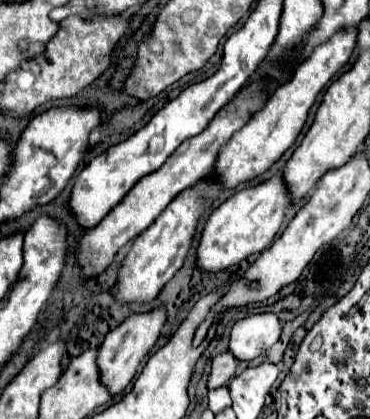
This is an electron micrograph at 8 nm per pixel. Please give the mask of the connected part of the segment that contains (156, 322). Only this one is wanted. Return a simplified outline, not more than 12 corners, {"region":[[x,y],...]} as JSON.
{"region":[[167,308],[127,316],[97,362],[113,396],[135,376],[167,322]]}

